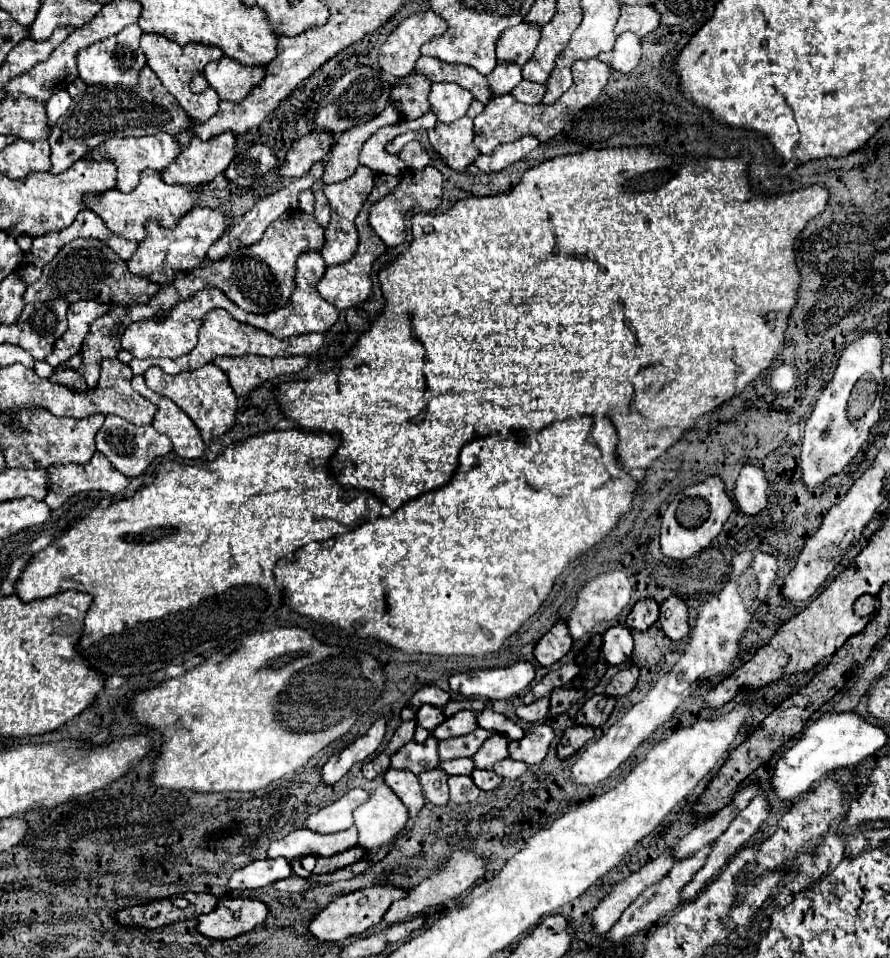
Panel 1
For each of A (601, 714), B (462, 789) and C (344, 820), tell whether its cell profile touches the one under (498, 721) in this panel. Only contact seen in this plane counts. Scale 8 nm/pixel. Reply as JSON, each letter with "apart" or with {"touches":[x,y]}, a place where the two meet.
{"A":"apart","B":"apart","C":"apart"}

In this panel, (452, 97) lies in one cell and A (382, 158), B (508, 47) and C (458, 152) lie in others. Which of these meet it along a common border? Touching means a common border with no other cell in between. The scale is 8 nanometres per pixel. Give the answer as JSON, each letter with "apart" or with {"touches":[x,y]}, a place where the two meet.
{"A":{"touches":[434,114]},"B":"apart","C":{"touches":[451,122]}}

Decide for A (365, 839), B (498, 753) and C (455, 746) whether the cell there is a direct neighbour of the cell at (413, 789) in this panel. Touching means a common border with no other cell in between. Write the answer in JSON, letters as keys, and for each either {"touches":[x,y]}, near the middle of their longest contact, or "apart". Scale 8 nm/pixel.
{"A":{"touches":[402,803]},"B":"apart","C":"apart"}

